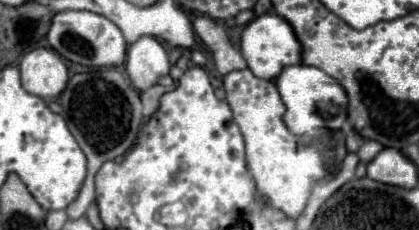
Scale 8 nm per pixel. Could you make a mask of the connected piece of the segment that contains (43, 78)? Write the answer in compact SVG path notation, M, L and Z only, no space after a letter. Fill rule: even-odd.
M46 48L30 50L20 62L22 86L40 98L56 98L68 82L68 68L64 60Z

